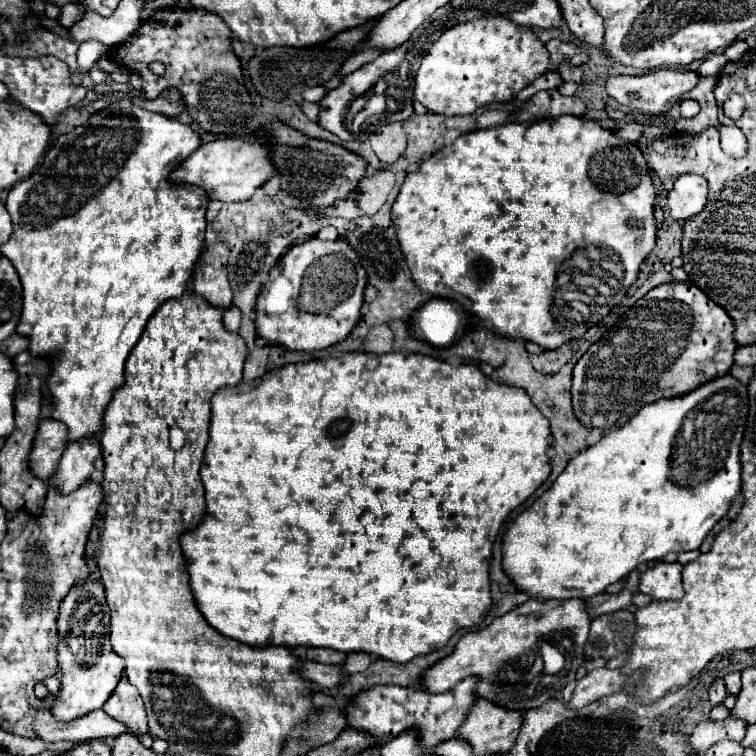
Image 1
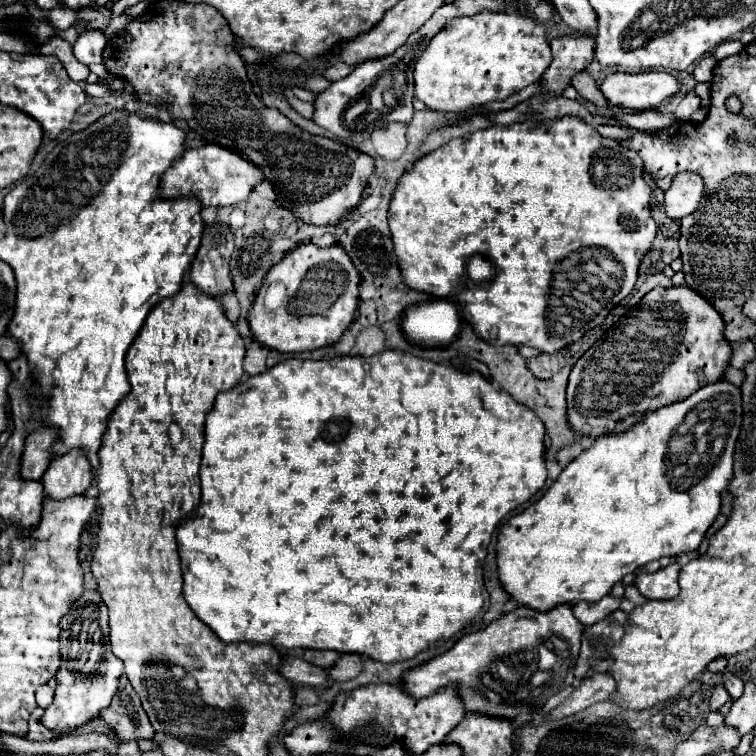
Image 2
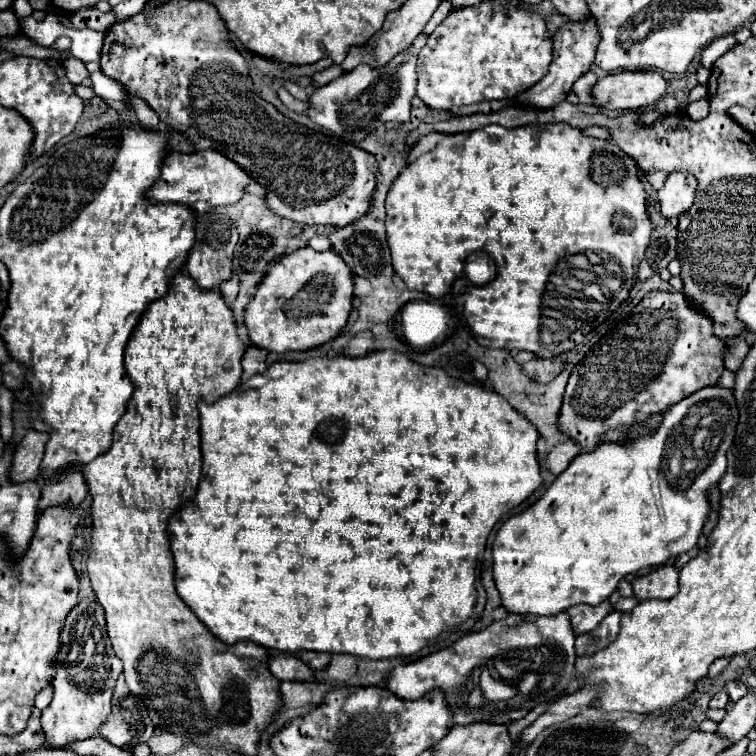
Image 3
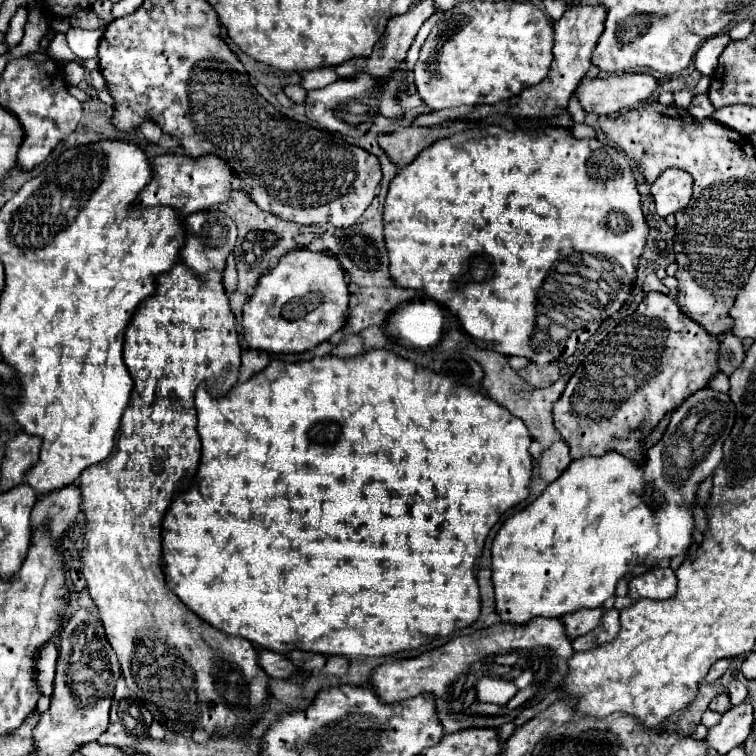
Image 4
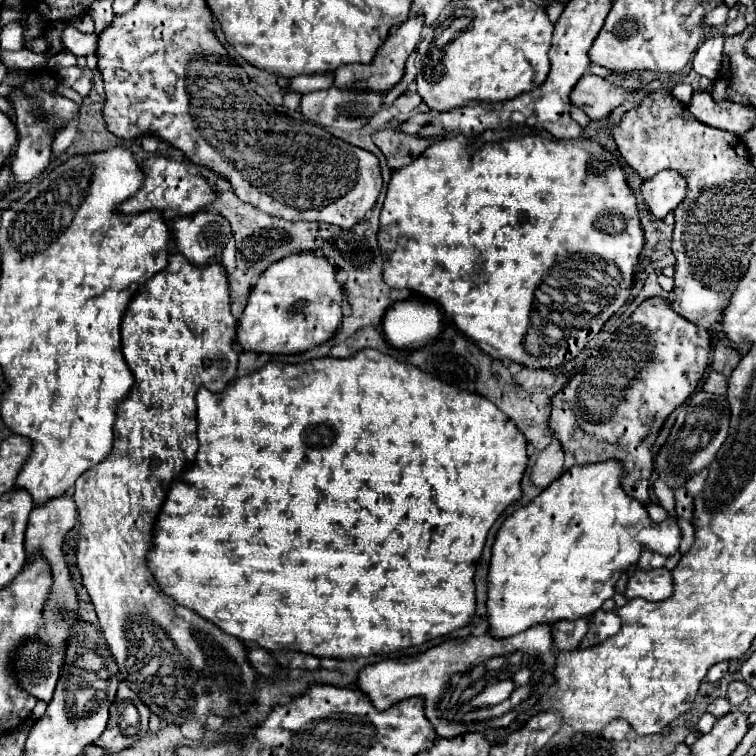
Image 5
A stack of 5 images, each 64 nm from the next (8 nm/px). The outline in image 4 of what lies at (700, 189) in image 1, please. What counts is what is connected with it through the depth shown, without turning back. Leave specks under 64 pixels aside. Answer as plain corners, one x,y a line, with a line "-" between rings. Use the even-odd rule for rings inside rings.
668,168
650,184
650,196
656,204
656,214
666,218
688,204
688,198
692,196
692,178
684,170

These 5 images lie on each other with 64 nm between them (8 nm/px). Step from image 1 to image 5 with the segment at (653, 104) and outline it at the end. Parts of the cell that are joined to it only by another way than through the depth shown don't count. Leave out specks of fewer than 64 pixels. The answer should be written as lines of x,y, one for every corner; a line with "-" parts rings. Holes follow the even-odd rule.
586,72
582,80
572,90
570,102
578,108
582,108
590,120
598,120
608,116
616,106
624,104
628,98
632,98
638,90
624,90
618,86
612,86
600,76
594,76

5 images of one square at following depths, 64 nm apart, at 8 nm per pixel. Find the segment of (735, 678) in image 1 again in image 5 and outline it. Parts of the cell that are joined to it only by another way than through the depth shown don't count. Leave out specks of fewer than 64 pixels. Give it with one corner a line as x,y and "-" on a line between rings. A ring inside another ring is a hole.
732,682
728,686
728,700
732,706
740,706
748,696
748,686
744,682

